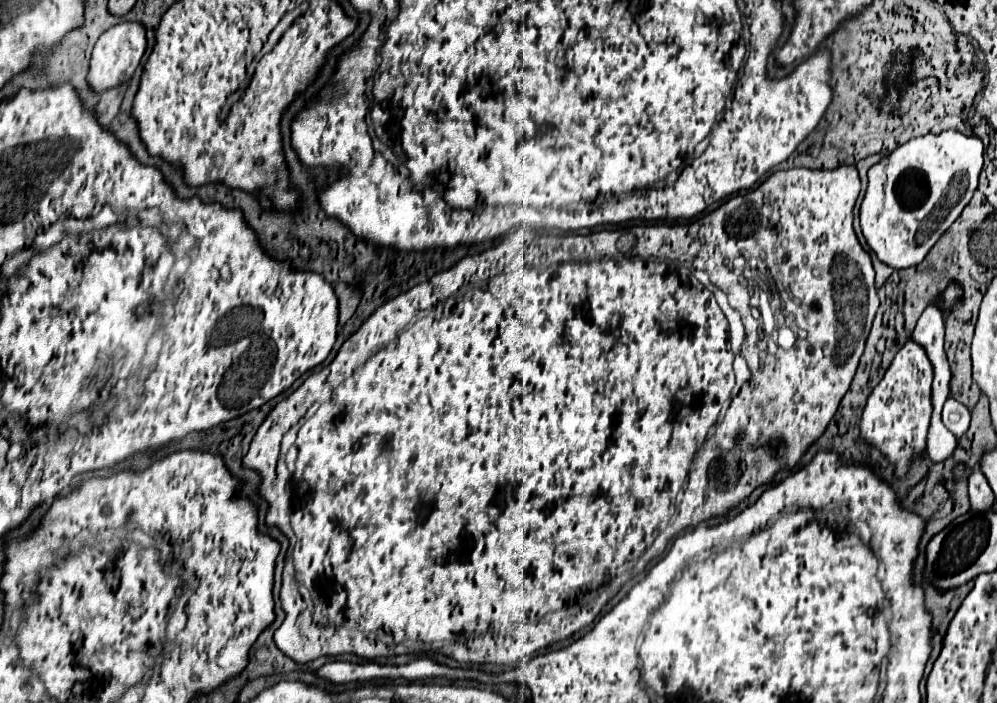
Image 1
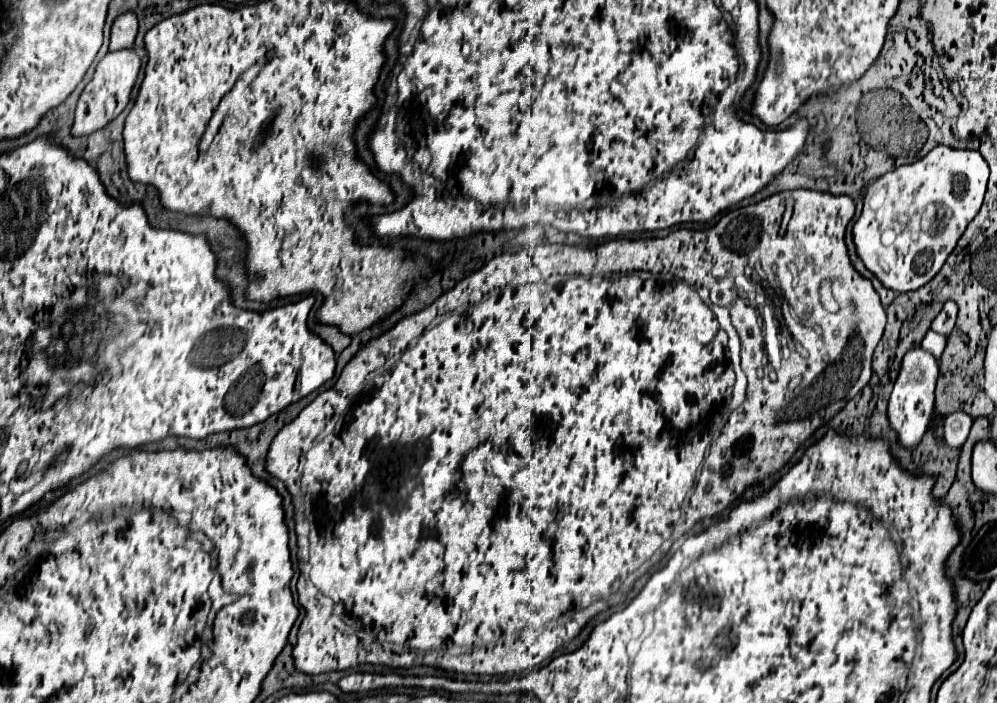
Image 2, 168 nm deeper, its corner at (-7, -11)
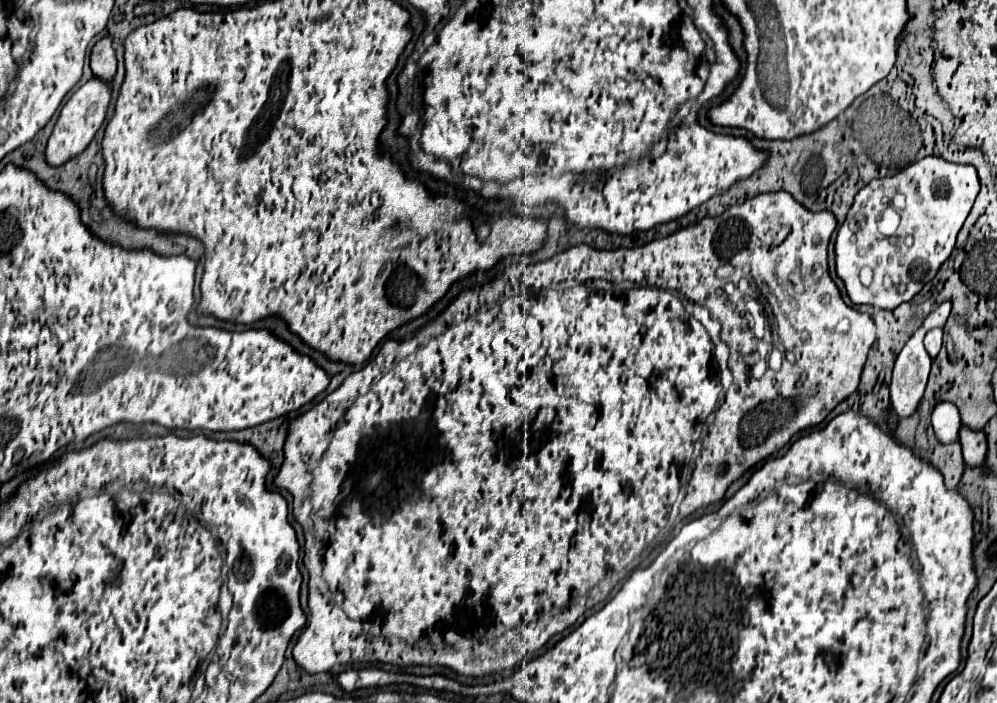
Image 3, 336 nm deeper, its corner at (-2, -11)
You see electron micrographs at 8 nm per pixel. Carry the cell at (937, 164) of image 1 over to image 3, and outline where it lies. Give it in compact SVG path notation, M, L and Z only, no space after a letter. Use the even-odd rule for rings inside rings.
M935 155L901 169L897 175L869 181L855 195L855 203L849 209L835 241L837 275L845 281L851 301L855 305L867 303L881 309L895 309L897 305L913 299L921 287L935 277L941 263L951 255L957 233L963 227L979 189L979 177L973 165L949 163ZM901 193L905 195L901 223L895 235L885 237L877 227L879 213L893 195ZM957 193L963 195L957 197ZM941 209L947 209L943 211L943 217ZM933 237L937 237L935 245Z

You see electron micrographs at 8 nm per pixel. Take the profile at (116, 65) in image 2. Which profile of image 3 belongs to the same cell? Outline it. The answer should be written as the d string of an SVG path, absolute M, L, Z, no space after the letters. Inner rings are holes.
M91 77L83 87L79 87L71 99L65 103L65 107L59 113L57 125L49 137L47 143L47 163L51 165L61 165L65 161L69 161L71 157L79 155L95 137L95 133L99 131L99 127L105 121L107 115L107 107L111 103L111 91L113 91L113 83L111 81L103 81L99 77Z

